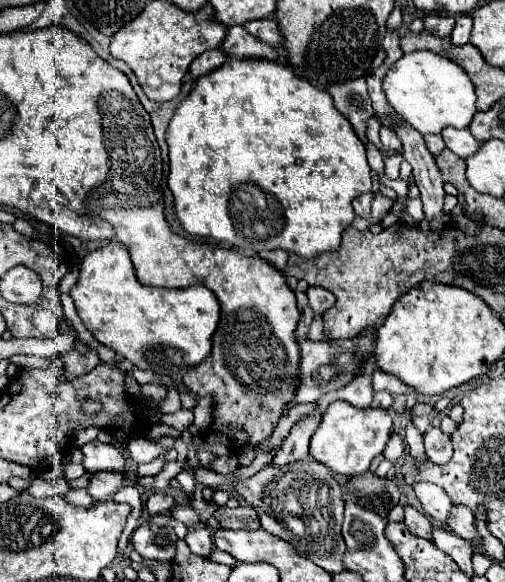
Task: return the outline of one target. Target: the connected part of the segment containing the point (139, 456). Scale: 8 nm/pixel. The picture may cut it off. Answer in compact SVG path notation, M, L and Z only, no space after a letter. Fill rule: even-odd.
M139 436L130 439L126 444L126 452L132 456L134 462L144 464L144 462L152 462L154 458L164 454L164 448L157 442Z

